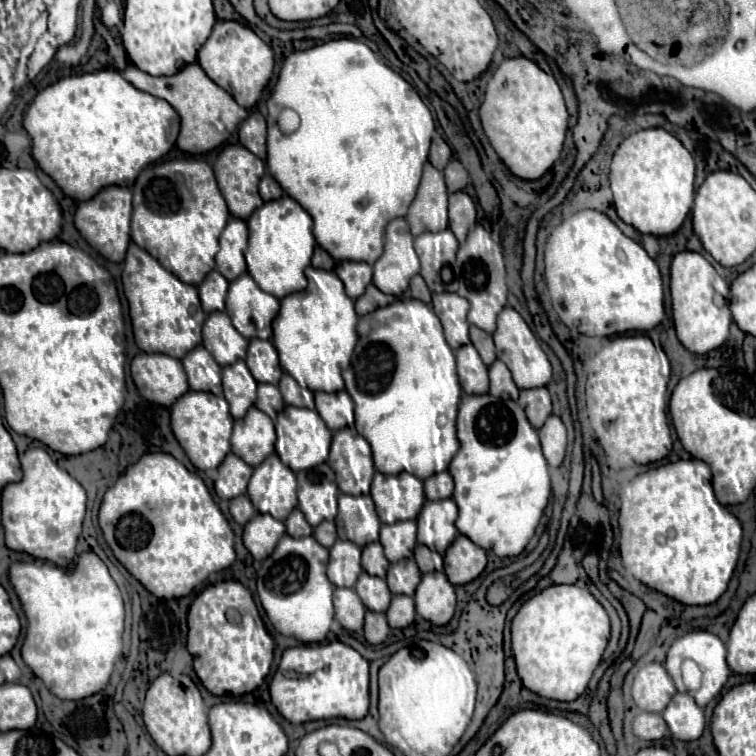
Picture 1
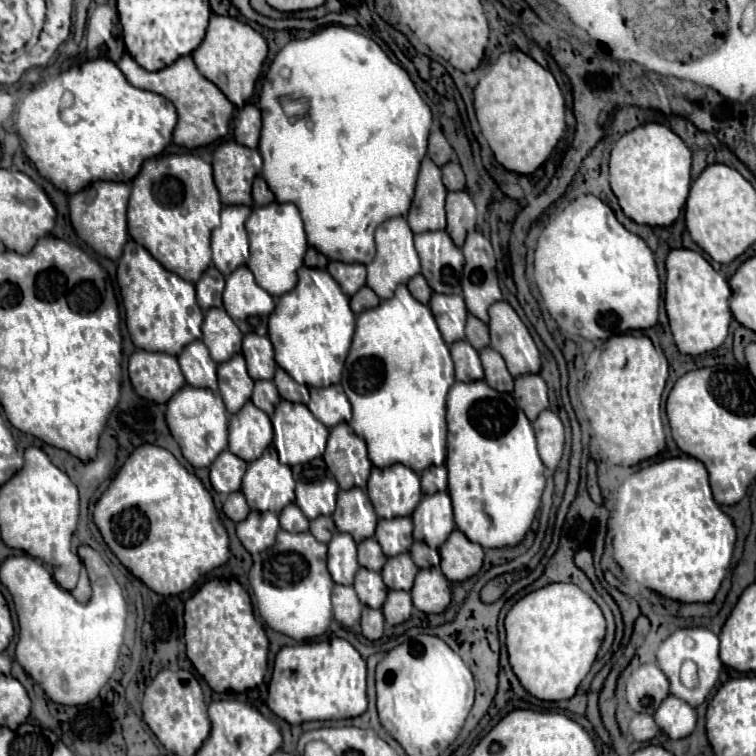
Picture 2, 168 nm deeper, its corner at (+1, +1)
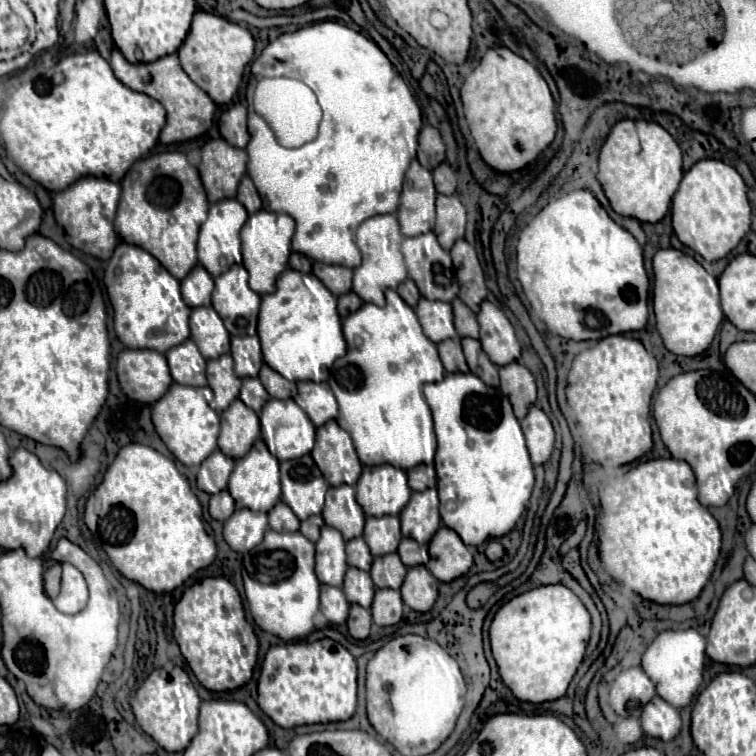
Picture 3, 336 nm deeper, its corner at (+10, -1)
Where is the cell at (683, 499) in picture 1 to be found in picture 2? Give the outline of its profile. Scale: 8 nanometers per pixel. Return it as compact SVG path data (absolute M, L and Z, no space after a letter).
M677 456L677 458L669 458L669 460L661 460L661 462L655 462L635 474L631 474L617 490L617 496L615 496L615 508L611 512L611 518L609 518L609 524L611 524L611 530L613 530L613 550L615 550L615 562L623 568L623 572L637 580L639 584L671 598L671 600L677 600L677 602L711 602L727 574L727 568L731 564L731 556L733 556L733 548L735 548L735 538L737 538L737 530L735 530L735 524L733 520L719 508L719 504L713 500L713 494L711 494L711 488L709 488L709 478L707 478L707 470L705 470L705 464L697 458L691 458L691 456Z

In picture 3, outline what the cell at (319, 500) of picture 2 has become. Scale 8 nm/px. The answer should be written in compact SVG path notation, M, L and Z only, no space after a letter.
M312 456L280 462L280 480L282 500L300 520L322 512L328 482L320 474Z

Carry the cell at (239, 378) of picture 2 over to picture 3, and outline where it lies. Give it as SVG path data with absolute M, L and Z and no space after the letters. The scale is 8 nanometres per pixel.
M224 354L220 358L208 360L208 386L214 392L214 400L210 402L210 406L216 412L222 412L232 400L238 398L240 392L240 378L234 374L234 360L230 354Z

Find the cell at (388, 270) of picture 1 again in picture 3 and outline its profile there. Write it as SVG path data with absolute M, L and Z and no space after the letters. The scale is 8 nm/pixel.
M380 214L380 216L372 216L368 220L364 220L364 224L360 224L358 232L356 232L356 244L360 248L362 254L362 264L354 270L354 286L352 290L364 300L364 302L372 302L376 306L384 306L384 290L392 288L396 290L396 286L406 280L406 264L404 264L404 256L400 252L400 244L402 244L402 232L400 232L400 224L396 220L394 214Z

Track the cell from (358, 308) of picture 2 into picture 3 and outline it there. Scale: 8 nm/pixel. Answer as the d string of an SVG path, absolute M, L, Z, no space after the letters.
M346 292L344 296L338 296L338 312L342 318L356 312L362 306L362 300L354 292Z

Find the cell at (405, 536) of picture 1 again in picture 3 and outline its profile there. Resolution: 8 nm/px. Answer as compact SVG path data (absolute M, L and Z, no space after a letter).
M380 516L380 518L366 518L364 534L372 556L384 556L396 552L402 534L400 534L400 518L398 516Z

